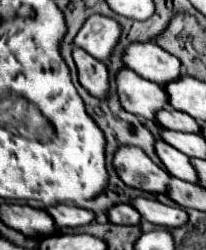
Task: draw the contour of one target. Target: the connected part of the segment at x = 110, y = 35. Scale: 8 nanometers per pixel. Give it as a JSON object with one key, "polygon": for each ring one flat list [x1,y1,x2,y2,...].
{"polygon":[[89,16,75,36,75,44,97,60,109,58,121,36,121,26,107,16]]}

